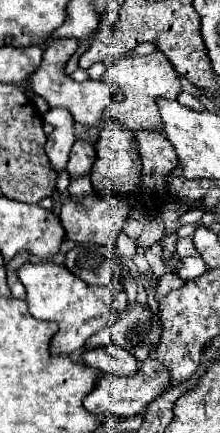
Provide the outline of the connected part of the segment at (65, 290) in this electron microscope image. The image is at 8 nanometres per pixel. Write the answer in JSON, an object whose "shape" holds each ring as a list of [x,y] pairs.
{"shape":[[[51,261],[45,263],[25,263],[19,269],[19,279],[27,289],[29,313],[33,317],[45,317],[47,321],[57,322],[59,331],[51,341],[51,351],[71,355],[77,349],[83,349],[87,339],[115,321],[115,309],[105,301],[107,287],[91,287],[73,273],[65,265],[57,265]]]}

